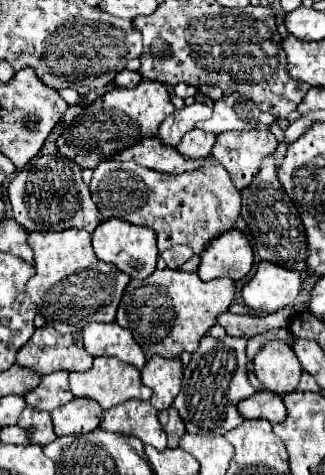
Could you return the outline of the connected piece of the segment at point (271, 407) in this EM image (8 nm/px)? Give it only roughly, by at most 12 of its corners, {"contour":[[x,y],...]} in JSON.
{"contour":[[258,391],[238,403],[244,419],[284,421],[282,397]]}

